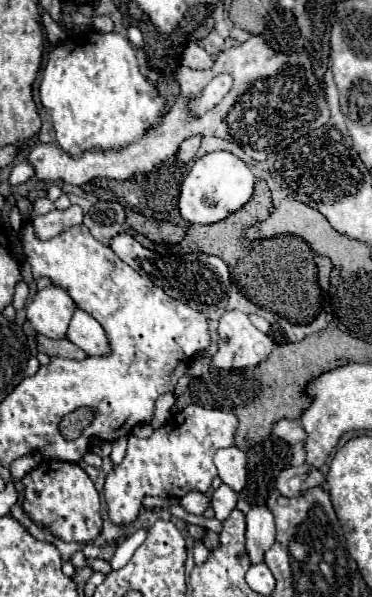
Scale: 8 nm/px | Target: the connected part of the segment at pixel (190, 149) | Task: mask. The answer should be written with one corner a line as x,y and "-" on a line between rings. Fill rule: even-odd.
200,136
188,138
188,140
186,140
186,142
182,142
182,146
180,146
178,160
180,160
180,162
184,162
184,164
188,164
188,162
190,162
190,160
196,156
198,148
200,148

